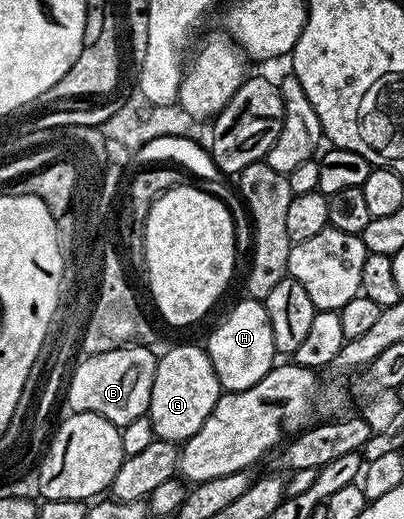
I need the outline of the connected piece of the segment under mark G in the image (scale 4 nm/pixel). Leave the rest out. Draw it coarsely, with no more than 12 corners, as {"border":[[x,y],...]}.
{"border":[[208,351],[159,355],[147,418],[183,444],[222,387]]}

